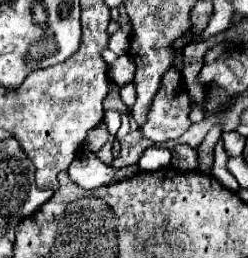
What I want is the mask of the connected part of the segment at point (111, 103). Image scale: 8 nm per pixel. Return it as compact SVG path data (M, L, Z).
M111 86L110 92L108 92L106 98L103 101L103 108L118 110L118 112L122 112L128 114L128 109L125 104L122 102L119 94L119 88L117 86Z

